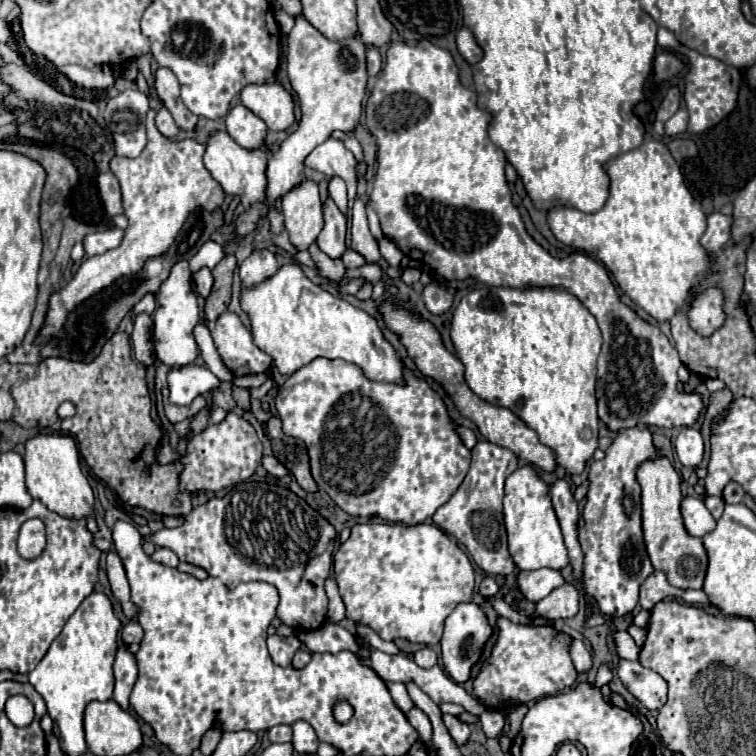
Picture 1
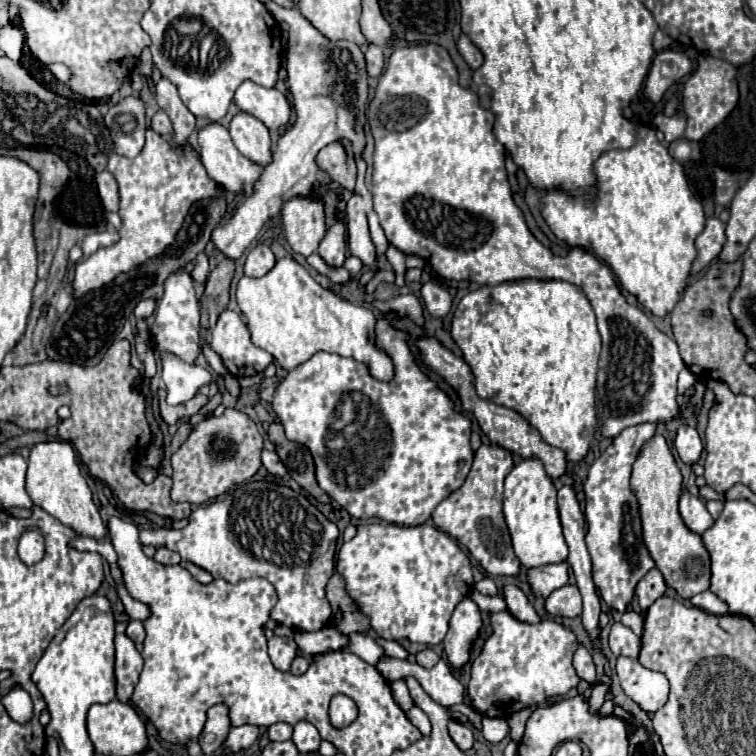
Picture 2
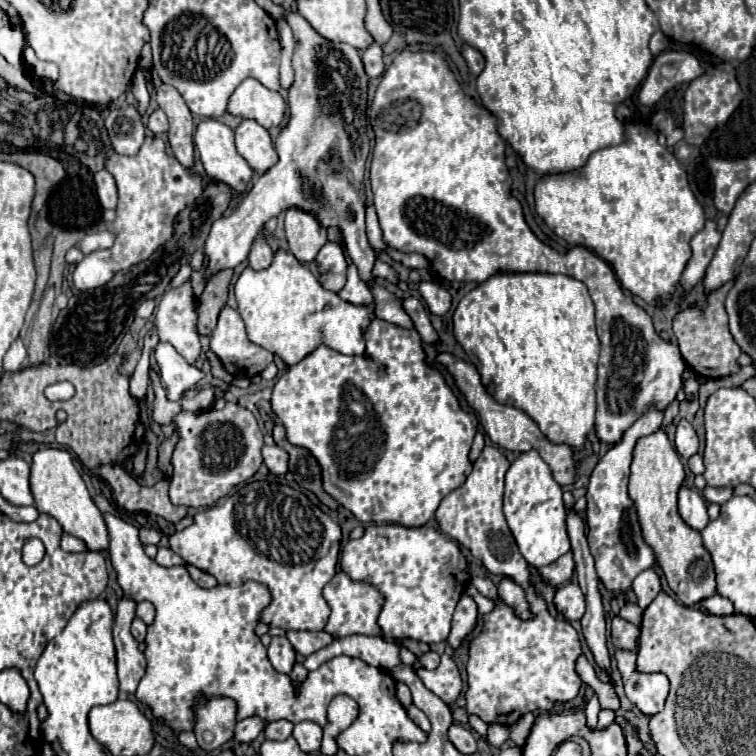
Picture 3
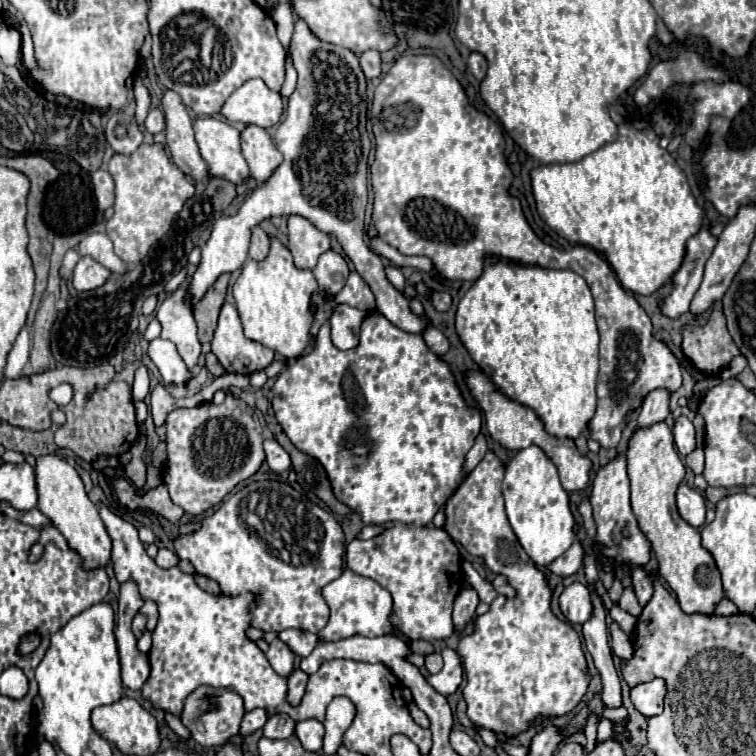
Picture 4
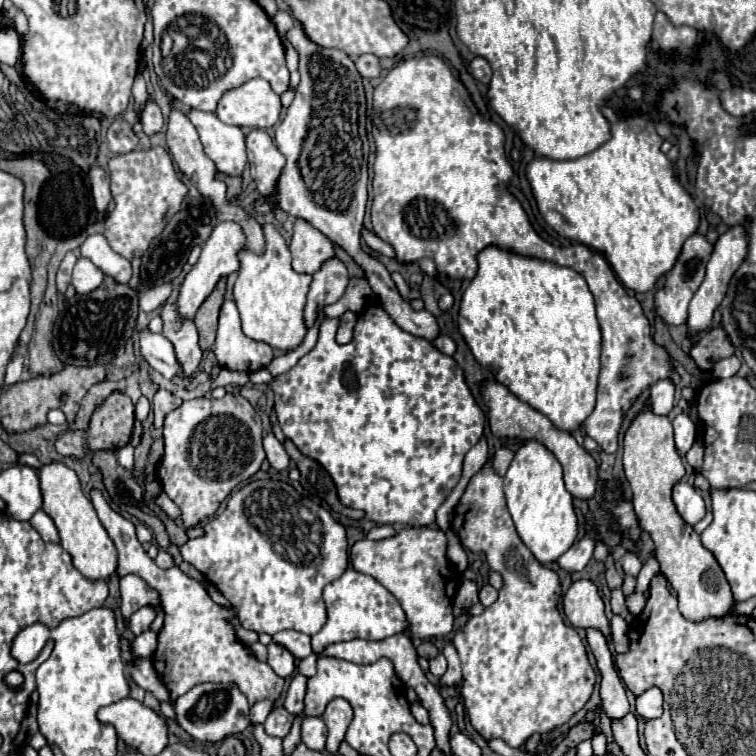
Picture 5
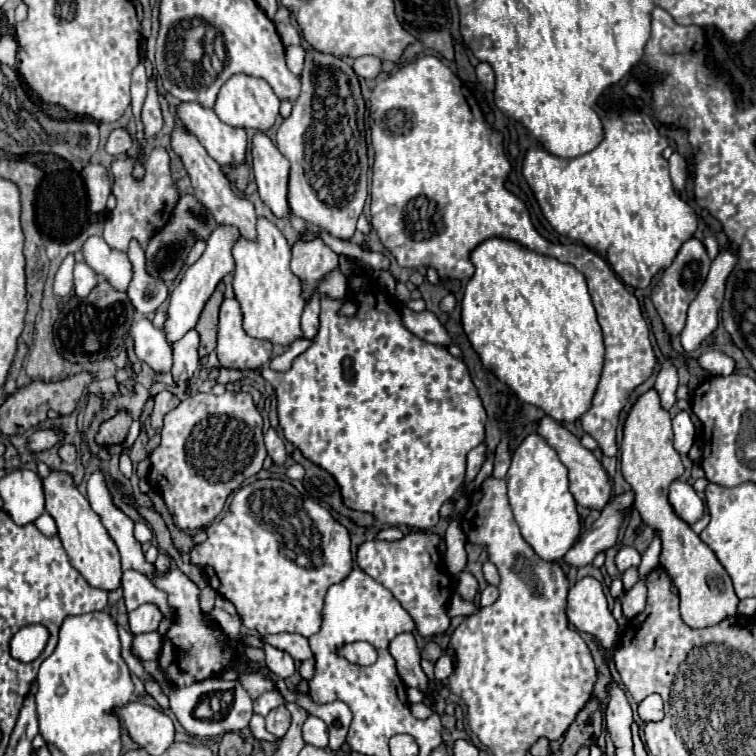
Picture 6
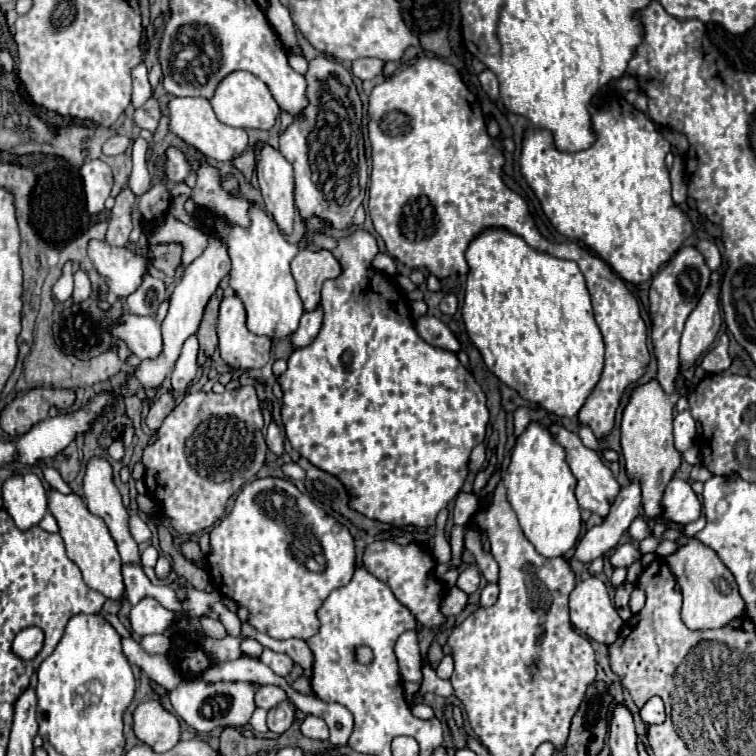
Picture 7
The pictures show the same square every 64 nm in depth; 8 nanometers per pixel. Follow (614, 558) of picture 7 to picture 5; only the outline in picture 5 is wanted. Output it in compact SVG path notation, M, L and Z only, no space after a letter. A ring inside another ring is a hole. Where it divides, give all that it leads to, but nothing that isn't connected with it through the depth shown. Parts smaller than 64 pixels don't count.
M626 552L626 554L622 556L622 568L624 568L626 574L630 574L630 576L636 578L638 572L640 572L640 568L642 568L640 558L638 558L636 554L632 554L632 552Z

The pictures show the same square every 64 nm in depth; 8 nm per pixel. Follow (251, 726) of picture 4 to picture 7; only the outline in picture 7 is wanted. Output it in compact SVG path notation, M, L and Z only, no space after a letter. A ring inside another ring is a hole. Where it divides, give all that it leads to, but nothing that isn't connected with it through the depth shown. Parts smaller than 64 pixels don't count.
M262 686L256 692L256 706L264 708L264 710L270 710L270 708L274 708L276 704L280 704L284 700L286 700L286 694L278 686Z

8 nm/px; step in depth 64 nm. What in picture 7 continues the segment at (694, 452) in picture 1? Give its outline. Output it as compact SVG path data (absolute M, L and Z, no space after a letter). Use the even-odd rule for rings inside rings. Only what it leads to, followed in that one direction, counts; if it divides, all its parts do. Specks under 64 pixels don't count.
M688 410L678 412L678 416L674 418L674 444L678 452L684 452L692 446L696 436L696 422L690 416Z

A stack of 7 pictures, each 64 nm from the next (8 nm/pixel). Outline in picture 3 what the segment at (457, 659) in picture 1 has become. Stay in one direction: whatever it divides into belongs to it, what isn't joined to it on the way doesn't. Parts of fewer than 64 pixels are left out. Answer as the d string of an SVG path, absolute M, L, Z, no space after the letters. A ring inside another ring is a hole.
M464 594L456 606L456 612L454 612L454 618L452 618L452 630L450 630L450 636L448 636L448 644L452 650L460 648L460 644L464 642L464 638L476 628L476 622L478 622L478 608L476 608L476 602Z

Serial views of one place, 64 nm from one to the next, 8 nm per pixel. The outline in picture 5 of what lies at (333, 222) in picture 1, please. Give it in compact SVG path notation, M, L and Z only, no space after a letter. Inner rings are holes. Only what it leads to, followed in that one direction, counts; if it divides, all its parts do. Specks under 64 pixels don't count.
M338 258L326 260L320 266L320 272L314 274L314 282L308 292L308 304L304 310L304 320L308 328L314 324L314 318L322 306L336 302L344 294L348 278L348 270Z

